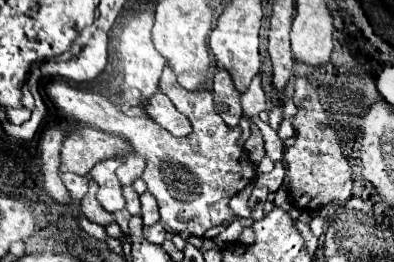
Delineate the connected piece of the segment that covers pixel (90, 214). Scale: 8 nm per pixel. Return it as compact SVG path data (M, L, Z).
M88 180L88 192L86 192L86 196L80 200L80 210L84 212L84 216L86 216L90 222L106 226L106 224L110 224L110 222L114 220L114 216L108 214L106 210L102 210L100 202L96 200L96 190L98 190L98 184L96 184L94 180Z

